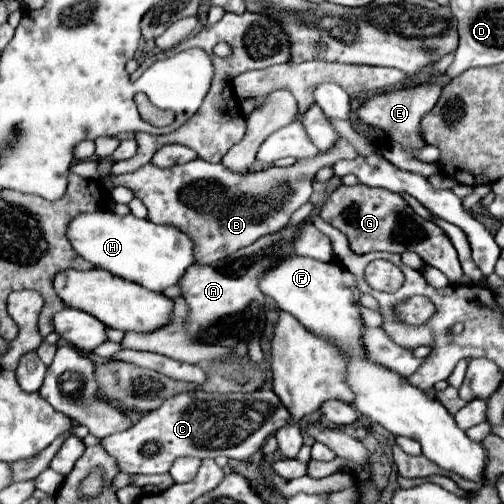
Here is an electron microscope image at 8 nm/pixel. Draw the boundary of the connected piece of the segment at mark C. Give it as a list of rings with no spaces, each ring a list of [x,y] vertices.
[[[189,390],[175,394],[163,402],[157,410],[143,414],[143,418],[133,424],[129,430],[107,436],[101,444],[105,450],[117,458],[121,472],[127,474],[163,474],[169,472],[171,464],[179,456],[195,456],[195,458],[217,458],[227,456],[233,460],[247,460],[255,452],[261,450],[263,442],[275,434],[289,420],[287,408],[281,404],[273,390],[255,390],[255,392],[235,392],[235,394],[215,394],[203,390]]]

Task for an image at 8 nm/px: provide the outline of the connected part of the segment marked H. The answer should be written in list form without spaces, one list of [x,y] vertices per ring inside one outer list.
[[[91,212],[71,220],[67,236],[75,252],[97,268],[105,268],[121,278],[137,282],[153,292],[163,292],[175,286],[185,270],[195,264],[193,242],[171,224],[153,224],[139,220],[133,214],[117,216],[113,212]]]

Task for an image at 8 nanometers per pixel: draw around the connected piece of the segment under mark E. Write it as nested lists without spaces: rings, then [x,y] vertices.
[[[421,84],[417,88],[383,92],[363,102],[363,106],[357,110],[357,118],[385,130],[391,136],[391,140],[401,144],[411,158],[417,158],[417,152],[425,146],[421,132],[421,118],[437,104],[439,94],[441,94],[441,84]]]

